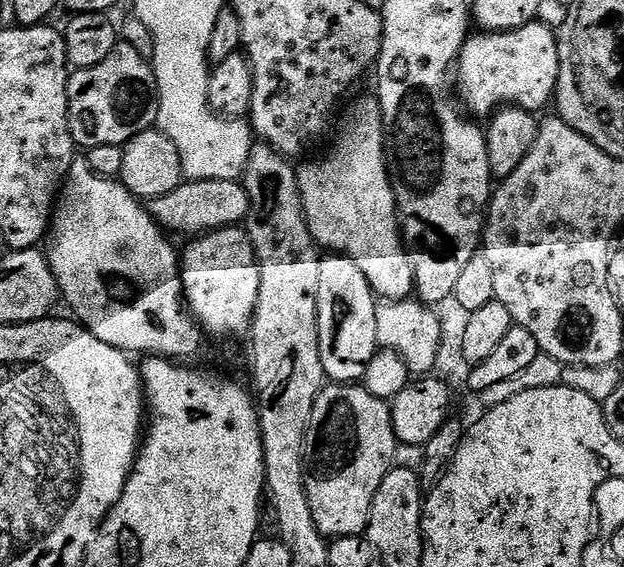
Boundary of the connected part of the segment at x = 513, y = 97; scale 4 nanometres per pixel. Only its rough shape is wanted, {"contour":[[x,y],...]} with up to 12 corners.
{"contour":[[534,21],[473,33],[455,79],[489,117],[554,102],[556,33]]}

